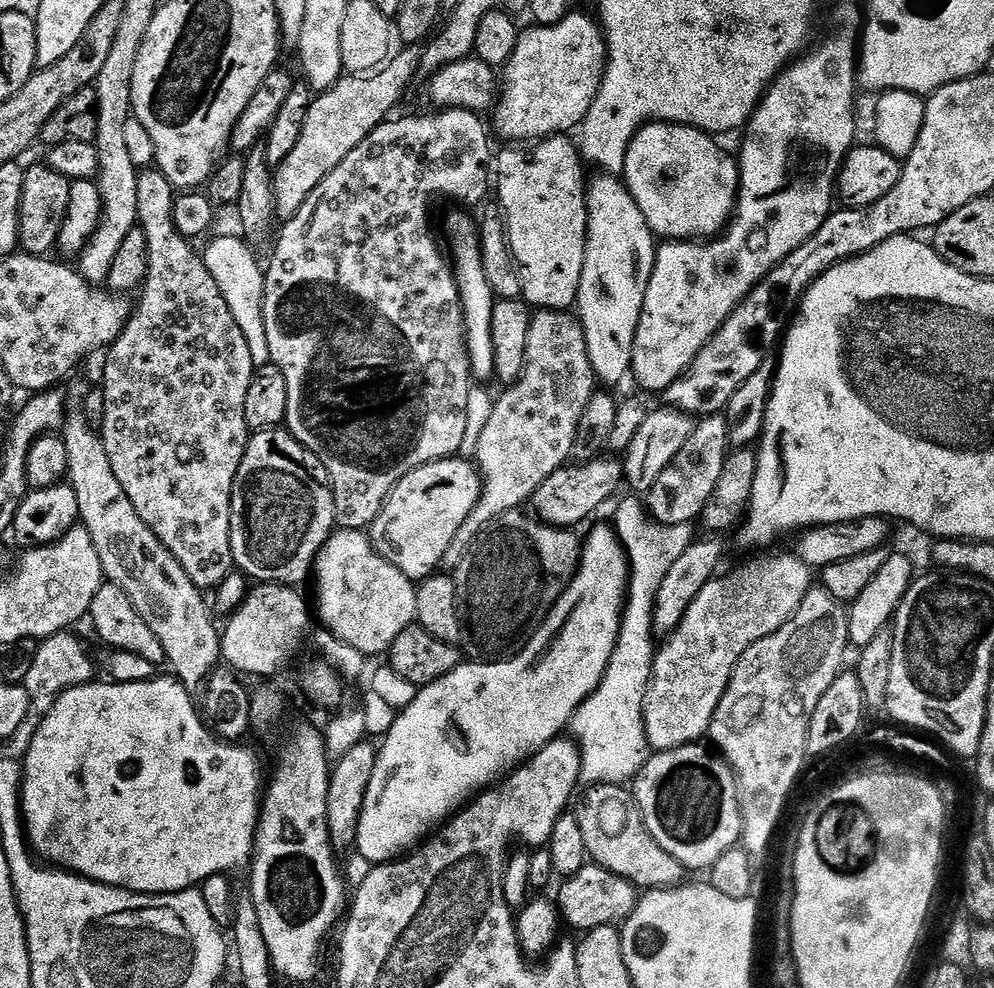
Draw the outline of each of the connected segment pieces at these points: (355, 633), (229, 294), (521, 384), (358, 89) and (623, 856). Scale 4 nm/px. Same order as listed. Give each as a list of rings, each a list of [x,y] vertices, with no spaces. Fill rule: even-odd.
[[[346,528],[333,531],[332,536],[324,544],[314,565],[314,581],[316,580],[316,604],[320,607],[320,620],[325,629],[344,640],[365,658],[383,657],[391,648],[394,638],[402,634],[417,619],[416,595],[418,588],[408,579],[402,570],[392,565],[387,555],[376,553],[377,545],[363,531]]]
[[[222,236],[212,241],[206,252],[202,254],[204,265],[210,270],[211,276],[218,282],[227,305],[230,306],[234,320],[238,323],[250,346],[251,356],[258,368],[267,367],[271,361],[268,352],[269,340],[267,324],[264,320],[264,278],[265,271],[259,266],[253,247],[241,237]]]
[[[540,310],[532,317],[532,326],[528,331],[528,345],[524,355],[524,373],[501,400],[492,406],[492,417],[486,422],[478,438],[474,464],[479,469],[483,481],[483,495],[471,514],[471,523],[476,526],[494,520],[503,512],[521,507],[523,500],[531,501],[537,490],[550,478],[550,474],[560,472],[569,463],[572,448],[576,445],[578,426],[582,414],[592,401],[598,388],[596,371],[592,369],[590,354],[586,346],[586,334],[579,319],[567,311],[553,312]]]
[[[404,46],[401,49],[375,74],[352,74],[341,78],[332,88],[313,99],[309,118],[297,145],[274,170],[272,186],[277,202],[277,217],[291,218],[298,214],[316,187],[348,154],[362,146],[366,138],[373,136],[377,131],[375,128],[399,106],[408,83],[421,71],[422,53],[416,46]]]
[[[597,783],[595,786],[589,787],[588,790],[584,801],[580,804],[578,819],[582,826],[582,838],[586,842],[586,850],[591,863],[626,878],[640,890],[671,888],[679,885],[685,879],[683,876],[686,876],[686,869],[680,865],[678,858],[666,854],[666,850],[662,850],[662,846],[658,846],[658,842],[652,837],[642,818],[635,795],[627,787],[619,784]]]

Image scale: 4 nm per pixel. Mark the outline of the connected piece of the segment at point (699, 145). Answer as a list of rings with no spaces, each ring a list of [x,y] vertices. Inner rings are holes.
[[[649,122],[629,144],[622,179],[657,237],[672,242],[712,238],[729,223],[740,190],[740,166],[712,140],[698,128]]]

